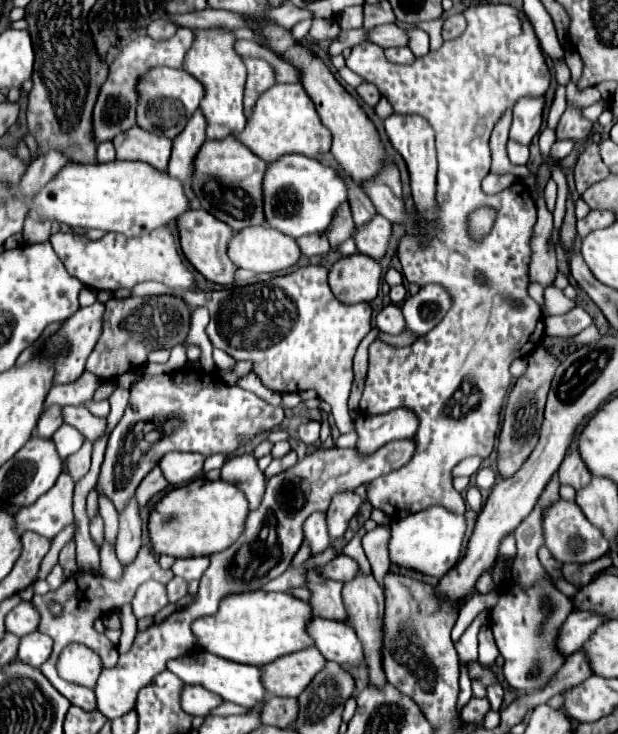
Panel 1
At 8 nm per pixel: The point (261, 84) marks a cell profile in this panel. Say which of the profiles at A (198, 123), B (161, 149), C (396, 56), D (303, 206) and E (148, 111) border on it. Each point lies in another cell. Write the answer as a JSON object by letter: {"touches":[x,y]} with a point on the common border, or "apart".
{"A":"apart","B":"apart","C":"apart","D":"apart","E":"apart"}

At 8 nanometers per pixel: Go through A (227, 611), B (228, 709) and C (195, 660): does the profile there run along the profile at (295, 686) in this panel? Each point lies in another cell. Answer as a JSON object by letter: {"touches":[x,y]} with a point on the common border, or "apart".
{"A":{"touches":[286,654]},"B":"apart","C":{"touches":[262,681]}}

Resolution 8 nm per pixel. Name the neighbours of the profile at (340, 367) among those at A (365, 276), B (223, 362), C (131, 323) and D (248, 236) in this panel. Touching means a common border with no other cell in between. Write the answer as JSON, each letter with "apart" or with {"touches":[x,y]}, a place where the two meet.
{"A":{"touches":[336,297]},"B":{"touches":[225,353]},"C":{"touches":[184,301]},"D":{"touches":[293,268]}}

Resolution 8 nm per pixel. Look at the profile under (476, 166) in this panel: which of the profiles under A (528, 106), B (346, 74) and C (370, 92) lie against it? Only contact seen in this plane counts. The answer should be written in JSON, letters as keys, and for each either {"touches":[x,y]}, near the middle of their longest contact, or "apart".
{"A":{"touches":[525,96]},"B":{"touches":[356,73]},"C":{"touches":[376,86]}}

